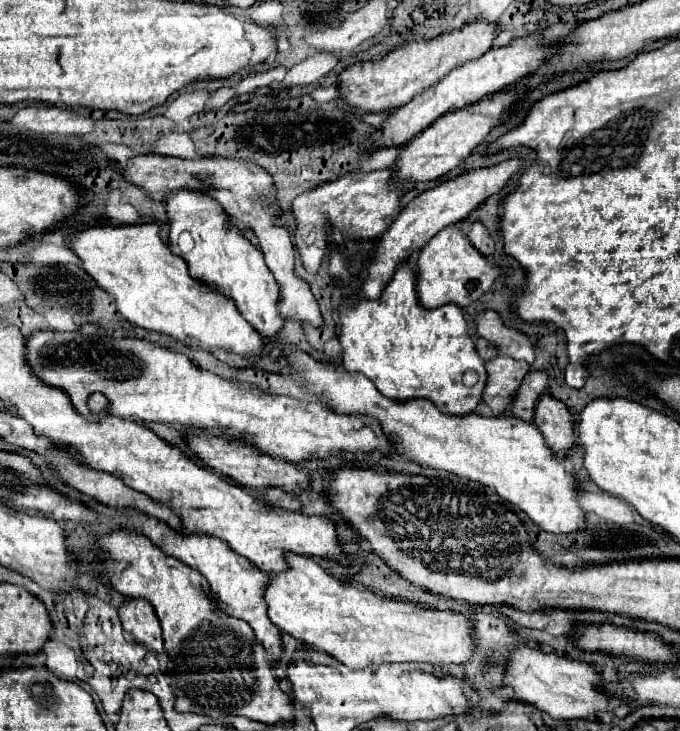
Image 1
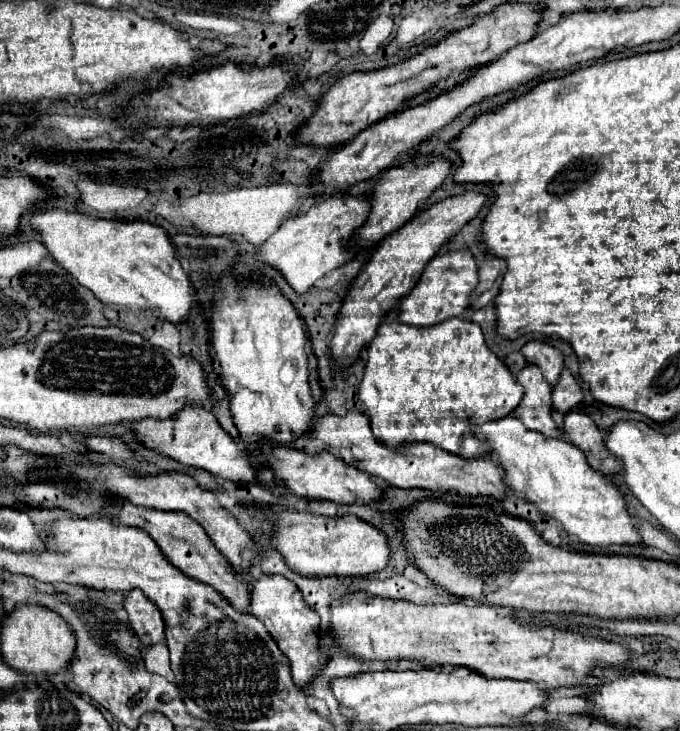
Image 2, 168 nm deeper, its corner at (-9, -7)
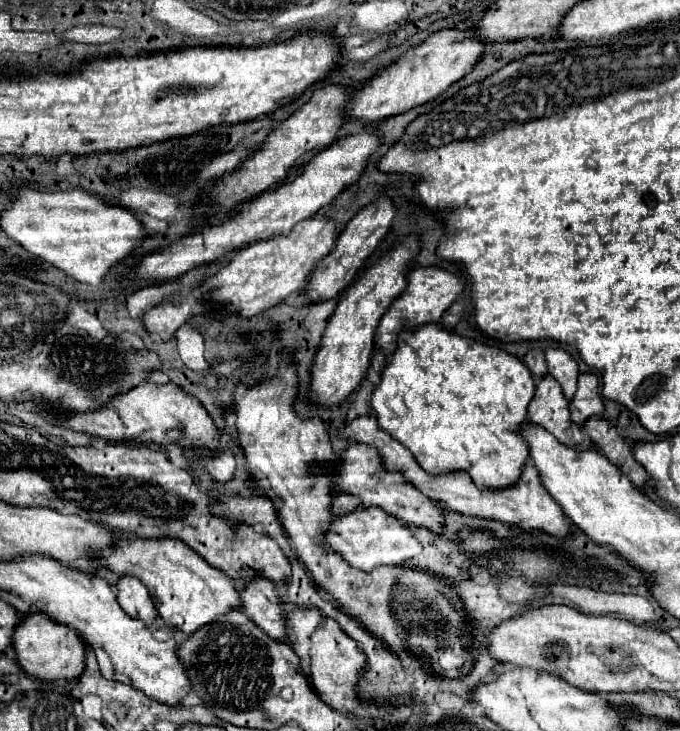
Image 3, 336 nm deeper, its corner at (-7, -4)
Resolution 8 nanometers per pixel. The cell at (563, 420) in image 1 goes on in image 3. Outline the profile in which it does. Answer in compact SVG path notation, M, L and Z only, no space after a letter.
M591 417L581 425L581 431L589 435L589 439L595 443L595 449L605 455L613 465L617 465L629 479L637 485L643 487L643 483L649 479L641 463L635 461L631 453L631 445L615 431L613 425L609 425L605 419Z

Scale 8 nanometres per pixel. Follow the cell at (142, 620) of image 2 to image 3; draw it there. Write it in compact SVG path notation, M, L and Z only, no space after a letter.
M121 577L117 583L117 601L123 607L123 611L143 623L153 623L157 621L157 609L141 581L135 577Z

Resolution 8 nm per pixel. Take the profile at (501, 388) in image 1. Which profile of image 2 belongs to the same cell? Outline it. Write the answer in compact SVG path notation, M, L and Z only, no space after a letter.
M535 366L523 368L517 374L517 380L525 388L525 396L519 408L513 412L513 416L517 416L531 430L543 432L545 436L551 436L551 438L559 438L559 426L551 418L553 386L549 382L545 384L543 374Z

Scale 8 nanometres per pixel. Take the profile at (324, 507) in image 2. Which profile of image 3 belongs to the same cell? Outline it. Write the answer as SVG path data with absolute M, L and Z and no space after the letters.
M335 495L333 497L333 505L331 505L331 513L333 515L347 515L347 513L351 513L351 511L355 511L357 507L359 507L361 503L359 503L359 499L357 497L353 497L353 495Z

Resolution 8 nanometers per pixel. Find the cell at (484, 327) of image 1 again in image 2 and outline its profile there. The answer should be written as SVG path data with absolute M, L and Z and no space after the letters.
M529 342L529 346L523 346L521 352L529 360L529 364L535 364L537 368L543 370L543 376L547 378L547 382L557 386L559 374L563 370L563 362L565 362L563 354L557 348L545 344L545 342Z

